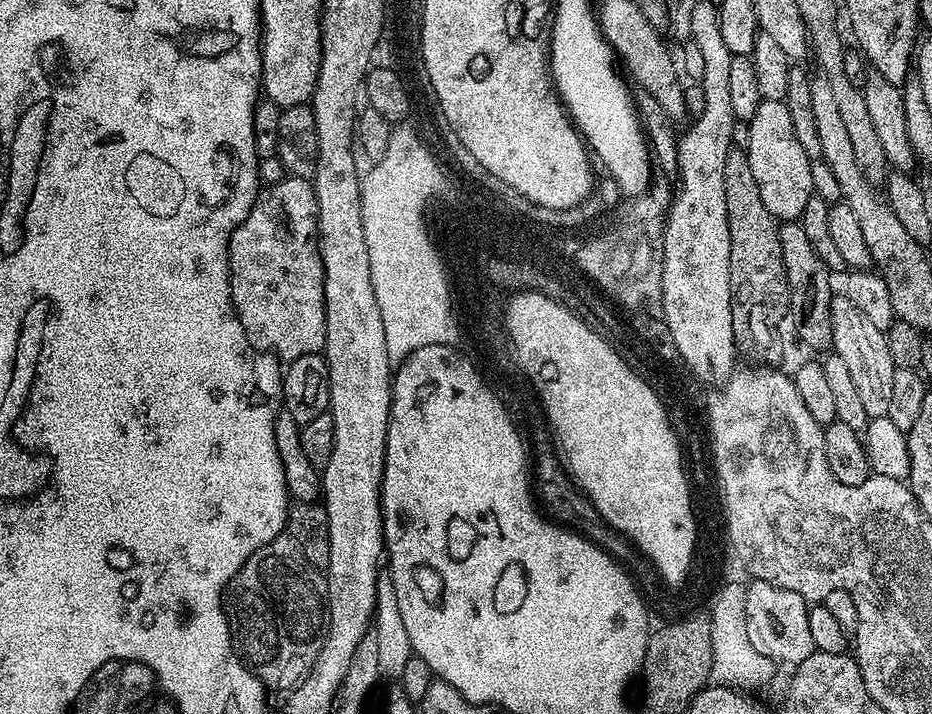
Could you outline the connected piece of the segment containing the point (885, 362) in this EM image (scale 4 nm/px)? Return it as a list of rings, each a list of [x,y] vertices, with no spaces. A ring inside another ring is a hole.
[[[842,294],[832,297],[832,348],[834,355],[846,361],[850,369],[850,378],[854,378],[854,387],[862,398],[862,406],[869,420],[887,416],[890,410],[890,393],[897,368],[890,358],[890,346],[885,332],[878,330],[861,314],[854,302]]]

